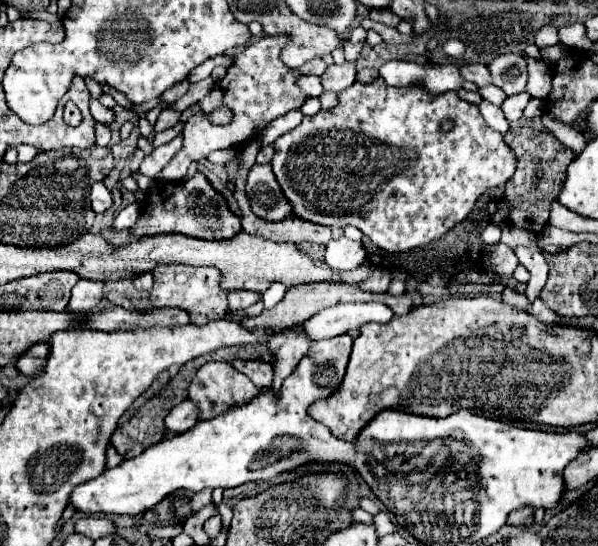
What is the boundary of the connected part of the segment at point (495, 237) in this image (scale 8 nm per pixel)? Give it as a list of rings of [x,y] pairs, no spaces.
[[[489,224],[483,232],[481,232],[481,242],[487,246],[487,244],[495,244],[495,242],[499,242],[499,238],[501,238],[501,228],[499,226],[493,226],[493,224]]]

